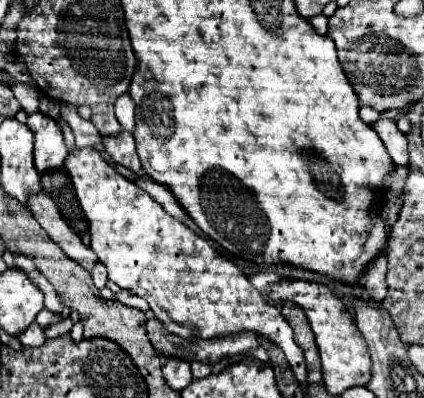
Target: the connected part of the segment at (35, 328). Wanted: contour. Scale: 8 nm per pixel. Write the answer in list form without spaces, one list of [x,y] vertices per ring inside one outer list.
[[[30,324],[26,332],[22,332],[22,336],[18,336],[20,342],[24,346],[40,346],[46,342],[46,336],[44,336],[44,330],[38,326],[38,324]]]

